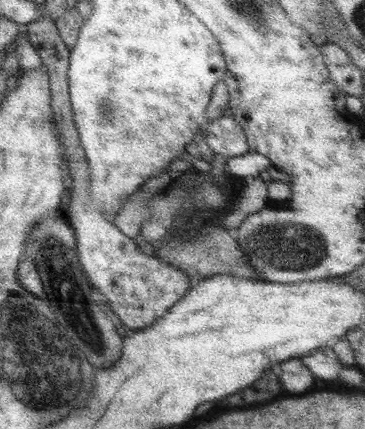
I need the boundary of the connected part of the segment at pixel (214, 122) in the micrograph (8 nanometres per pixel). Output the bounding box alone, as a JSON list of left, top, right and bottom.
[204,116,250,160]

